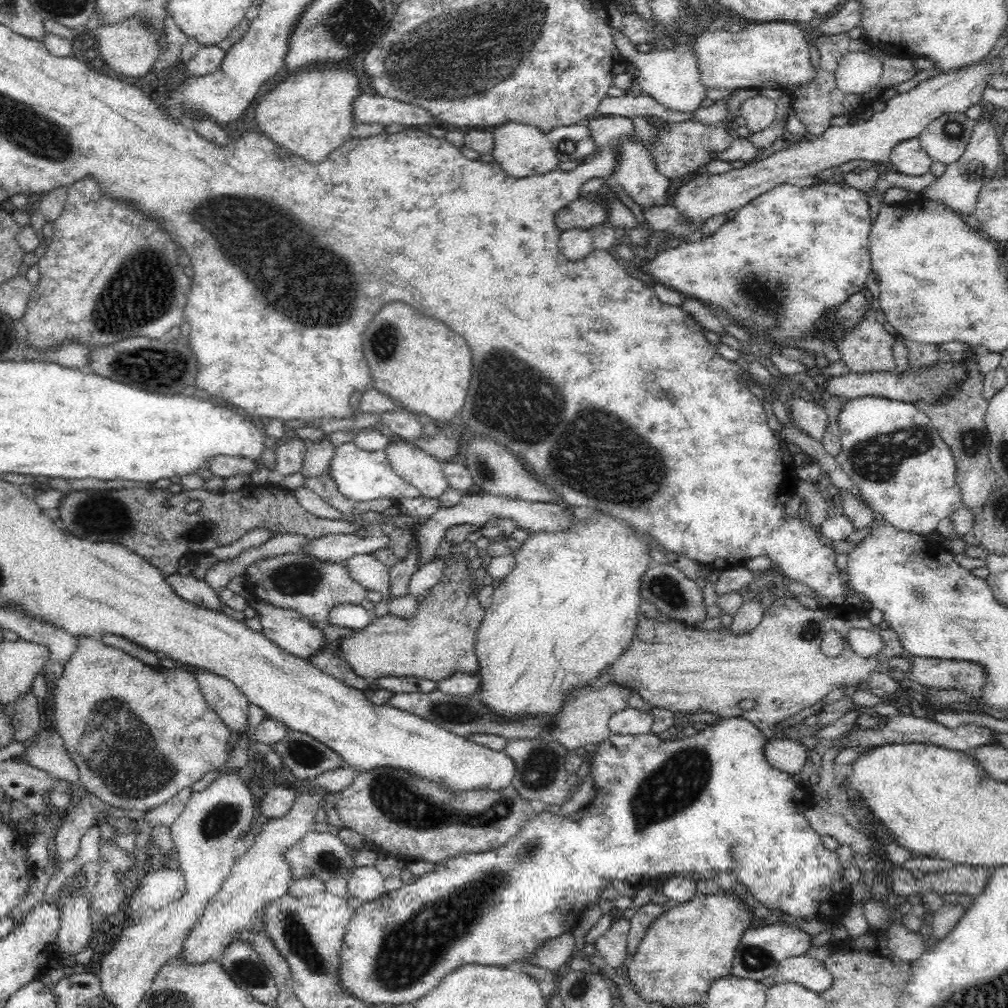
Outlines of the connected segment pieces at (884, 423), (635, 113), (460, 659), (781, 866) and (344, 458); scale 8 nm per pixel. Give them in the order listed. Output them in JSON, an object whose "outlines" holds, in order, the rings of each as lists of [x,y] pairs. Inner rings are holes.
{"outlines":[[[[871,396],[847,400],[842,404],[842,408],[838,412],[838,434],[841,451],[838,453],[838,456],[835,456],[835,460],[841,466],[841,470],[858,486],[862,497],[868,501],[870,509],[874,511],[874,515],[884,517],[890,523],[890,526],[903,532],[916,532],[917,534],[933,533],[937,531],[937,525],[940,520],[949,517],[962,508],[963,502],[961,492],[959,492],[956,478],[956,463],[954,463],[952,451],[950,451],[950,447],[946,445],[946,442],[942,440],[942,436],[938,435],[938,430],[932,424],[930,417],[926,416],[922,411],[918,411],[913,403]]],[[[624,94],[621,97],[606,97],[597,108],[597,115],[599,116],[621,116],[626,119],[634,119],[636,117],[659,116],[667,120],[669,124],[676,124],[678,122],[686,122],[692,118],[690,113],[672,113],[660,104],[656,103],[652,97],[642,95],[640,97],[633,97]]],[[[456,560],[448,570],[444,571],[440,582],[431,588],[428,598],[425,598],[417,607],[416,615],[410,619],[402,619],[388,612],[386,616],[375,617],[366,629],[356,630],[354,635],[342,638],[338,646],[338,655],[348,663],[348,667],[363,679],[376,680],[384,676],[414,676],[432,680],[437,683],[444,680],[446,676],[452,676],[454,672],[476,672],[478,673],[478,658],[474,653],[474,639],[477,638],[481,626],[484,608],[476,600],[476,592],[468,590],[468,570],[465,562]]],[[[742,716],[726,717],[720,724],[706,728],[704,732],[696,734],[694,738],[678,740],[673,737],[668,740],[658,739],[658,735],[648,733],[645,735],[614,735],[611,733],[602,744],[598,746],[598,752],[594,754],[592,762],[592,778],[596,788],[596,798],[592,804],[584,808],[584,816],[579,822],[570,822],[560,816],[560,813],[550,814],[546,811],[533,819],[528,819],[521,831],[512,837],[501,847],[478,853],[470,852],[463,855],[450,857],[438,862],[436,870],[418,876],[414,884],[401,886],[400,890],[385,891],[379,897],[371,901],[356,903],[356,911],[352,920],[346,927],[345,939],[341,948],[341,960],[339,964],[339,979],[343,990],[362,1000],[366,1005],[402,1006],[402,1004],[415,1003],[432,992],[444,976],[450,975],[464,965],[498,965],[499,967],[517,967],[522,962],[530,960],[530,954],[546,943],[562,934],[570,933],[580,915],[594,902],[598,902],[598,892],[610,885],[612,880],[629,880],[634,875],[643,874],[648,882],[650,878],[657,880],[661,875],[672,874],[684,876],[684,874],[704,874],[706,871],[734,872],[737,882],[744,886],[752,896],[769,910],[778,910],[794,918],[802,918],[808,922],[818,919],[818,922],[839,926],[841,916],[850,906],[849,888],[843,879],[841,860],[836,850],[824,847],[821,835],[818,834],[809,822],[802,816],[802,809],[809,805],[809,792],[806,787],[796,784],[792,775],[780,772],[772,768],[764,756],[764,736],[756,725]],[[742,844],[746,852],[742,854],[742,860],[732,860],[730,846]]],[[[355,441],[346,442],[336,449],[331,463],[328,466],[328,473],[330,473],[330,477],[332,477],[332,481],[334,485],[337,486],[340,494],[351,502],[387,500],[393,504],[394,501],[397,502],[402,498],[414,499],[421,496],[412,484],[401,480],[401,478],[394,473],[384,450],[366,452],[360,450]]]]}

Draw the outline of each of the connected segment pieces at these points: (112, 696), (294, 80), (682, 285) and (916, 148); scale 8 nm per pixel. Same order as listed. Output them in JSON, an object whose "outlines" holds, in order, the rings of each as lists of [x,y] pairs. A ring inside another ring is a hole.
{"outlines":[[[[97,635],[76,638],[76,652],[64,664],[62,676],[55,681],[53,729],[62,737],[79,770],[82,791],[116,808],[146,812],[172,800],[206,773],[226,764],[229,740],[234,736],[211,710],[190,671],[144,664],[123,650],[104,644]]],[[[326,68],[290,76],[278,84],[276,90],[265,94],[256,106],[258,132],[264,133],[289,156],[298,154],[302,159],[318,164],[318,160],[326,160],[328,154],[340,148],[351,136],[354,120],[350,104],[360,94],[360,82],[350,70]]],[[[790,182],[786,184],[778,185],[773,189],[770,189],[768,192],[762,193],[760,196],[757,196],[754,200],[751,200],[747,205],[744,205],[742,208],[737,210],[737,215],[732,221],[727,221],[724,223],[720,230],[716,231],[716,234],[712,234],[708,238],[703,238],[692,244],[680,243],[678,247],[668,249],[667,251],[663,251],[658,253],[652,260],[644,264],[644,266],[636,267],[636,270],[640,270],[644,273],[644,276],[650,276],[650,278],[654,279],[655,285],[664,285],[668,288],[677,290],[678,292],[685,294],[690,294],[690,296],[694,296],[697,300],[704,300],[704,302],[710,302],[712,306],[720,306],[720,308],[724,308],[724,312],[726,314],[730,314],[740,326],[744,326],[744,328],[750,328],[750,330],[754,330],[754,334],[756,334],[756,330],[758,330],[758,336],[762,336],[762,338],[766,338],[766,340],[778,340],[778,342],[790,342],[790,340],[802,340],[802,338],[812,338],[812,336],[816,336],[816,334],[828,334],[828,332],[824,332],[822,330],[822,312],[824,310],[828,310],[828,308],[838,307],[838,304],[843,304],[846,301],[846,298],[850,298],[850,296],[854,294],[858,294],[862,292],[862,289],[865,288],[864,284],[866,282],[866,278],[868,278],[868,273],[871,272],[871,258],[869,255],[869,232],[871,231],[872,226],[872,218],[870,217],[870,208],[868,208],[868,198],[866,198],[866,194],[860,194],[858,190],[854,190],[854,188],[848,188],[848,186],[838,186],[838,184],[820,184],[820,186],[808,186],[808,188],[794,188],[794,186],[790,186]]],[[[919,138],[903,141],[890,154],[889,163],[893,170],[908,176],[920,176],[930,170],[930,157],[921,148]]]]}

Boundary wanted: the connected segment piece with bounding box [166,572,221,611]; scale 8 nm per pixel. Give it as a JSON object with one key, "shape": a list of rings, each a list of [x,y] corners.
{"shape":[[[174,573],[166,575],[166,583],[172,587],[176,595],[182,597],[185,601],[210,608],[212,610],[220,610],[219,593],[214,592],[203,580],[198,580],[192,575],[180,575]]]}

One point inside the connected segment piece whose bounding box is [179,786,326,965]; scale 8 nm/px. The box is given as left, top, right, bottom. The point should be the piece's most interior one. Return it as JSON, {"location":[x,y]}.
{"location":[261,875]}

